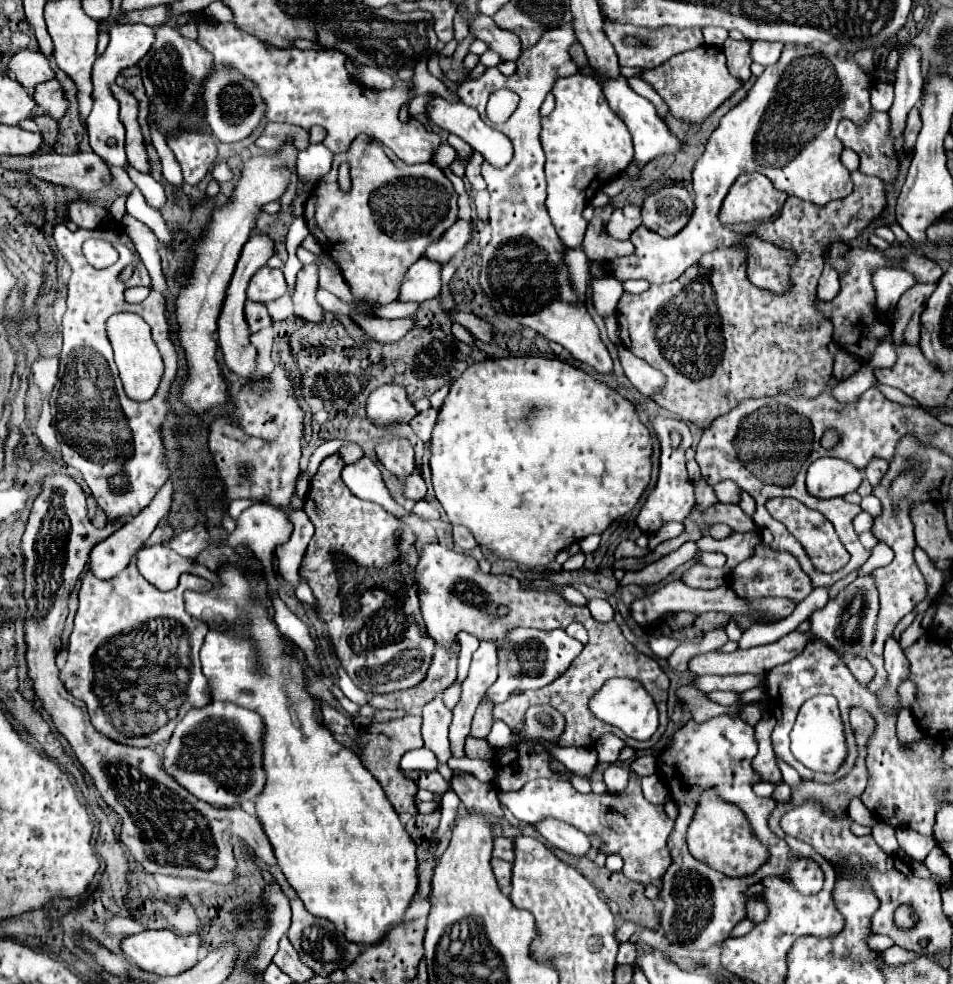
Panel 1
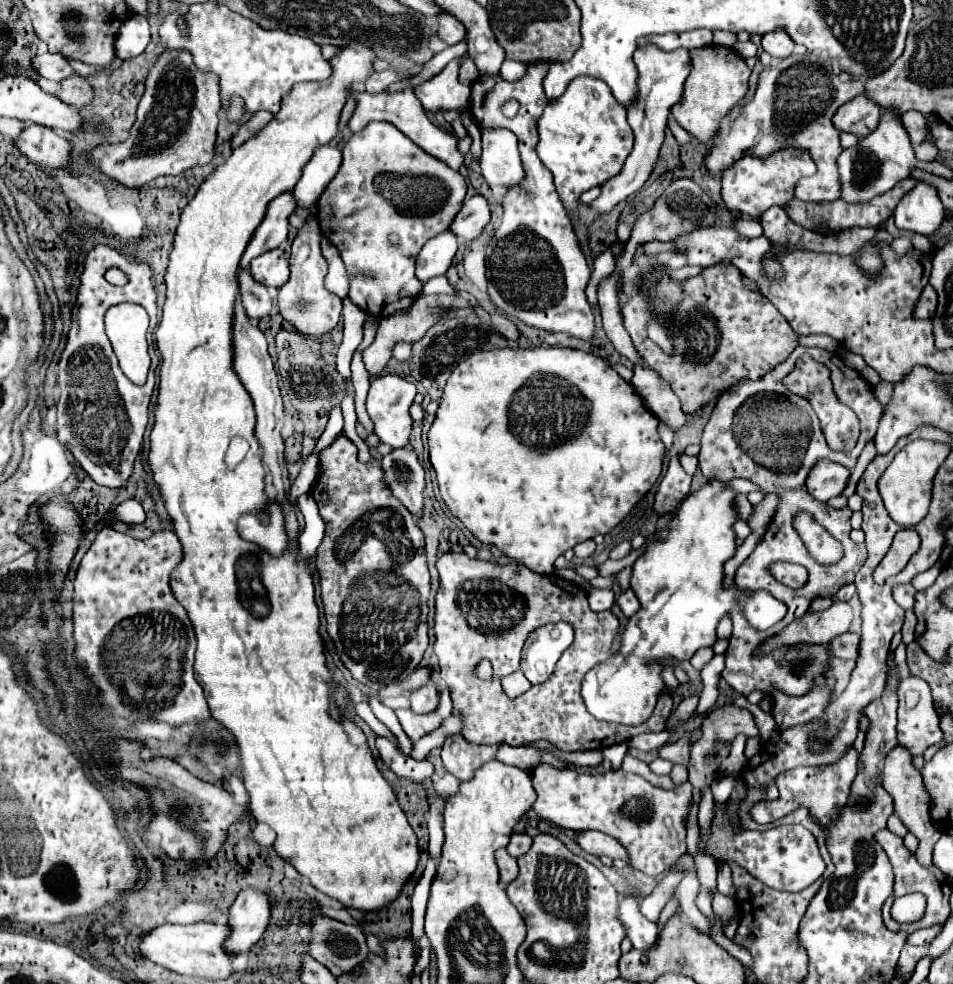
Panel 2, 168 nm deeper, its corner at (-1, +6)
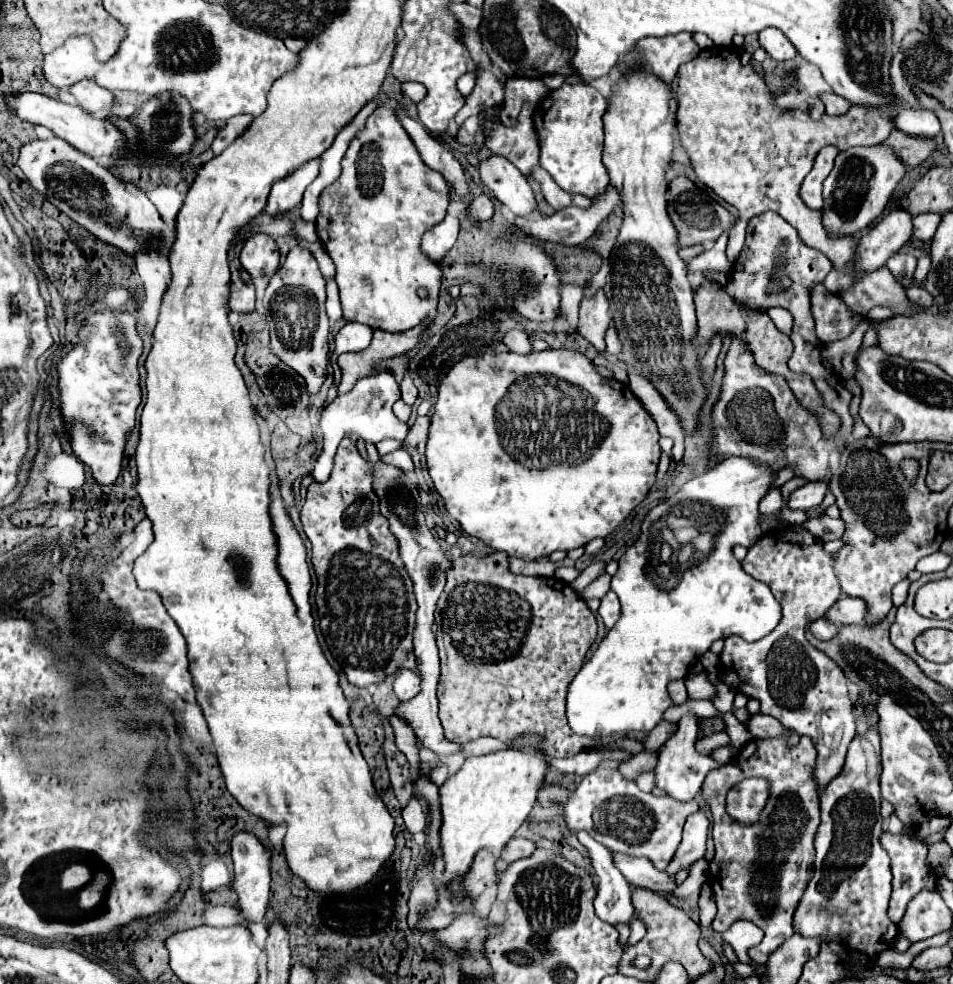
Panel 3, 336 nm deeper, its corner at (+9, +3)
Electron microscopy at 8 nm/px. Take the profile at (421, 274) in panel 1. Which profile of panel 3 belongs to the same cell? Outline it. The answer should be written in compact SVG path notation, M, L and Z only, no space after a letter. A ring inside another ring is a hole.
M446 215L444 221L440 221L438 225L434 225L432 229L428 229L422 237L422 251L436 263L442 261L442 257L452 249L452 245L456 243L458 237L458 219L452 215Z

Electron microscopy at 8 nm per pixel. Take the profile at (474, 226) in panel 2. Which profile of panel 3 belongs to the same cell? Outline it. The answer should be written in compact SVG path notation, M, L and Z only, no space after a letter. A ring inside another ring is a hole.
M486 193L476 197L468 209L468 217L476 219L476 221L488 221L488 219L492 219L492 215L494 215L494 203Z

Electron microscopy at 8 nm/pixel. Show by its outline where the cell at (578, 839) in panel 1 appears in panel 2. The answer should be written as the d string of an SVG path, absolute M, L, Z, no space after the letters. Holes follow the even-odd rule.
M582 830L576 836L578 846L594 856L610 856L610 858L626 858L626 850L620 846L620 842L616 842L614 838L610 838L608 834L602 832L592 832L592 830Z

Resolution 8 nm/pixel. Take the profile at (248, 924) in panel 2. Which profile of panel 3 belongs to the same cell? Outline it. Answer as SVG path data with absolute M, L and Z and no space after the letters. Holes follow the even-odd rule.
M238 833L232 839L232 861L234 861L234 893L236 893L236 905L244 911L248 921L260 921L264 919L268 911L270 901L270 859L272 851L262 845L262 841L252 833Z

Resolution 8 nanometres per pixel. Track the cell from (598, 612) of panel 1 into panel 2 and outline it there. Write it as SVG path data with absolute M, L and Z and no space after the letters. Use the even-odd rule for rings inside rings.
M590 588L588 600L590 600L590 608L594 612L604 612L614 606L614 592L608 588Z

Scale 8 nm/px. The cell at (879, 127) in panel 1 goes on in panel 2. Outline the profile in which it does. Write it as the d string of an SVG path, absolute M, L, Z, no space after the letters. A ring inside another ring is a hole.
M856 96L854 100L846 102L838 108L832 122L838 130L850 132L858 138L866 138L880 120L880 106L870 102L866 96Z

